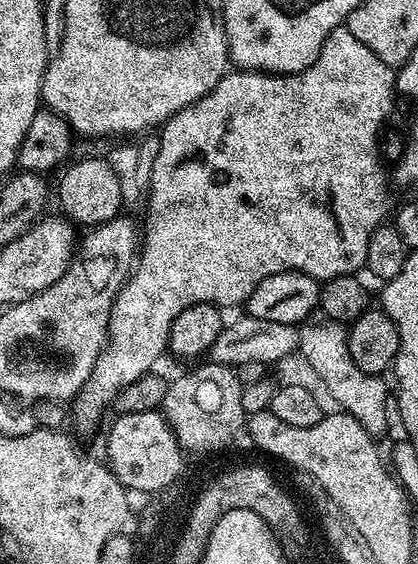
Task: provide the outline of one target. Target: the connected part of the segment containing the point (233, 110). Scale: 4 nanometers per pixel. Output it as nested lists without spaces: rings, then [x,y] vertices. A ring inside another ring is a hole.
[[[340,27],[333,30],[321,47],[321,55],[317,55],[317,59],[305,71],[300,73],[285,73],[276,75],[273,73],[256,73],[254,71],[228,71],[223,74],[223,77],[217,83],[217,87],[213,91],[209,91],[209,95],[205,95],[197,103],[193,103],[189,107],[185,107],[177,115],[173,115],[164,125],[161,126],[161,132],[158,134],[159,150],[157,151],[157,160],[153,163],[153,175],[151,176],[151,184],[149,192],[151,198],[147,201],[147,226],[144,224],[141,229],[141,244],[139,246],[139,255],[135,262],[135,268],[132,269],[130,277],[127,278],[123,288],[120,289],[117,299],[113,303],[113,311],[109,315],[109,327],[107,328],[107,345],[101,351],[101,355],[97,359],[97,363],[93,369],[93,375],[89,375],[89,379],[85,383],[85,387],[81,387],[81,391],[73,399],[75,405],[75,417],[83,425],[91,425],[103,413],[103,408],[110,406],[114,397],[123,387],[127,387],[129,383],[134,383],[142,376],[150,374],[155,364],[159,361],[159,356],[162,353],[168,352],[167,340],[169,339],[169,331],[173,327],[173,319],[177,319],[177,315],[181,315],[181,311],[185,311],[185,307],[193,307],[193,303],[209,303],[210,305],[218,305],[226,307],[226,305],[242,306],[249,299],[249,295],[253,295],[253,291],[257,287],[257,283],[261,283],[261,279],[269,279],[269,275],[277,275],[285,271],[294,271],[295,273],[304,273],[310,277],[314,277],[320,283],[327,282],[335,276],[349,276],[358,274],[360,270],[366,266],[367,252],[369,251],[369,239],[373,235],[373,231],[378,225],[384,224],[388,220],[387,208],[391,205],[391,193],[387,190],[387,177],[383,174],[383,161],[379,158],[379,132],[383,129],[383,120],[391,113],[391,108],[395,105],[395,97],[397,98],[397,90],[395,88],[396,70],[392,66],[387,65],[381,59],[377,59],[377,55],[373,55],[373,51],[369,51],[369,47],[365,47],[365,43],[361,43],[361,39],[356,39],[355,36],[345,27]]]

